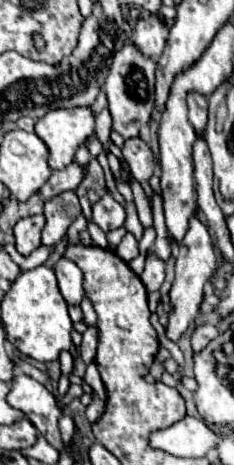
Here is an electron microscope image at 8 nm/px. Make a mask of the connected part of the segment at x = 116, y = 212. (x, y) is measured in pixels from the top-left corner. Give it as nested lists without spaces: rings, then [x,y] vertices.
[[[105,195],[93,205],[93,221],[109,233],[125,223],[125,211],[111,195]]]

